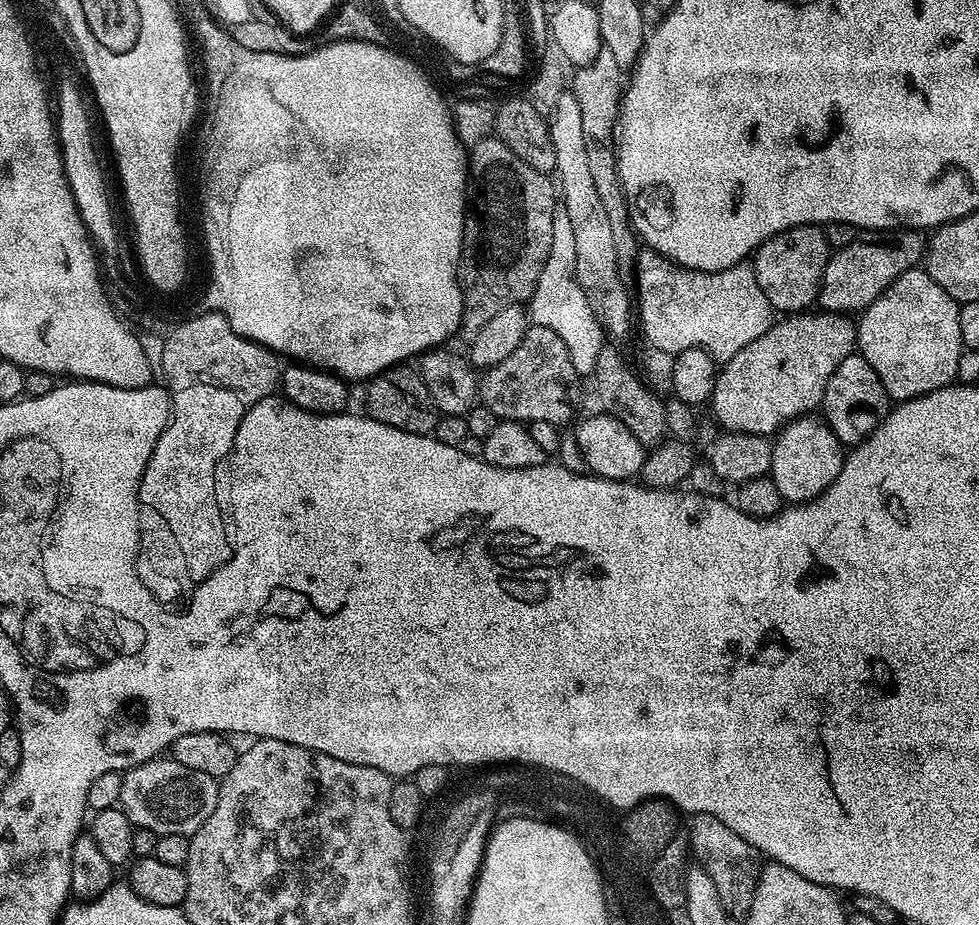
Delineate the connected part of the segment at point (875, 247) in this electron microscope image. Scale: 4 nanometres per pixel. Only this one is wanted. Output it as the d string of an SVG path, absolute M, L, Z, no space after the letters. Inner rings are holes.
M914 228L895 230L868 230L857 235L850 246L835 249L829 255L828 265L820 283L818 304L823 311L841 314L859 314L902 274L917 267L926 256L926 236Z

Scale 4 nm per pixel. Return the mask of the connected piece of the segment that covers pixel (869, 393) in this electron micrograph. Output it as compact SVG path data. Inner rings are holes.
M859 354L842 358L838 370L834 370L830 382L826 382L822 405L822 419L834 430L841 445L855 446L863 442L888 417L889 411L890 397L886 394L886 386L882 386L882 378L874 374L874 366Z

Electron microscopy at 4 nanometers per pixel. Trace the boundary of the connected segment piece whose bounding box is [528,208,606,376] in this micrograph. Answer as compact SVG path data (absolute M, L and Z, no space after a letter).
M558 208L555 212L553 233L550 254L547 255L542 273L539 274L534 294L528 301L529 319L534 326L545 326L558 334L562 342L566 343L576 372L581 376L591 375L595 371L606 336L577 282L574 233L563 208Z

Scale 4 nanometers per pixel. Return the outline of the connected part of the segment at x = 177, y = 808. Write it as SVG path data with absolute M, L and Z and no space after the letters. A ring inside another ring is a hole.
M173 758L148 760L127 769L122 775L122 794L118 805L137 828L150 830L155 836L182 834L191 838L214 814L218 802L218 780L199 770L190 770Z

